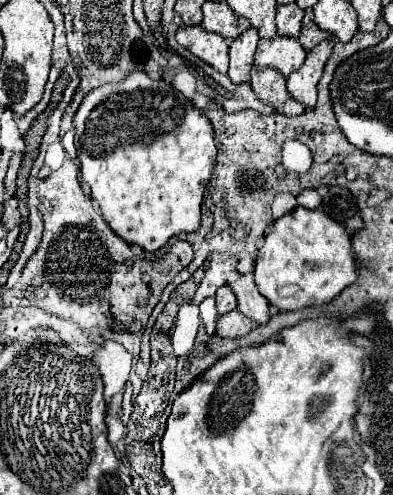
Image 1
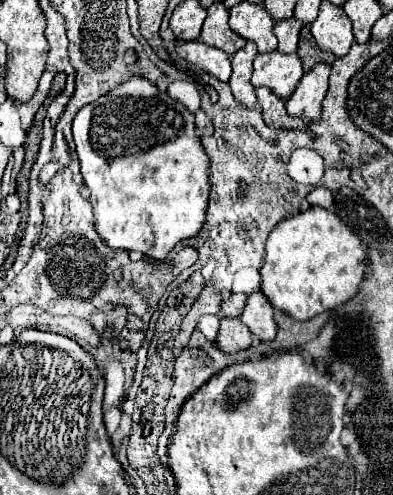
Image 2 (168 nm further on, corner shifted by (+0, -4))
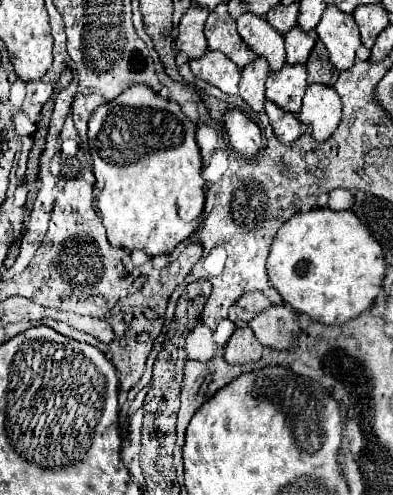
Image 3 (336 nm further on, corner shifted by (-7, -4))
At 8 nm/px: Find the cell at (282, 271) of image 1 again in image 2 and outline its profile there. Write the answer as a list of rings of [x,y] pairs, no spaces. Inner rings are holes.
[[[310,207],[298,215],[282,219],[266,241],[266,257],[260,269],[262,293],[274,309],[288,313],[296,321],[308,321],[322,311],[348,303],[364,279],[368,255],[360,237],[342,219],[322,207]]]

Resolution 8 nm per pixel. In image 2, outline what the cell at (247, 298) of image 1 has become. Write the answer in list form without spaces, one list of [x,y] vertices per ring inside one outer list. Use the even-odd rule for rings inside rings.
[[[262,293],[248,295],[248,303],[240,319],[260,341],[274,341],[278,329],[274,321],[274,307]]]

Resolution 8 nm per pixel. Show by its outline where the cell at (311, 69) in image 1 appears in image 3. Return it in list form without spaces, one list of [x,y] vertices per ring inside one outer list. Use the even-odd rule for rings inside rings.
[[[313,83],[307,87],[297,119],[309,127],[317,141],[325,141],[341,121],[341,101],[333,87]]]

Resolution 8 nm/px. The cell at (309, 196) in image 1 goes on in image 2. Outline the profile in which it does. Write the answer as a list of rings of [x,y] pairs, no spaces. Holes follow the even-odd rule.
[[[316,187],[312,193],[308,193],[306,197],[310,201],[310,205],[320,205],[324,209],[330,209],[330,205],[334,203],[334,193],[330,189],[324,187]]]

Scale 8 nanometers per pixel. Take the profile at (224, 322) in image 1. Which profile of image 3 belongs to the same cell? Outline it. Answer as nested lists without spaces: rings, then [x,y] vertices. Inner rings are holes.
[[[241,325],[231,335],[229,343],[225,345],[225,361],[227,363],[249,363],[261,359],[263,345],[255,339],[253,331],[247,325]]]

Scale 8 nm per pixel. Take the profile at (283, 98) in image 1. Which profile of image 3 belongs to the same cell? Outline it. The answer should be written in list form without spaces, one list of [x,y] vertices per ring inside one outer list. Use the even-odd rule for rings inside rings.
[[[265,101],[265,113],[269,117],[273,133],[279,137],[281,143],[291,143],[307,131],[307,125],[303,125],[295,115],[283,111],[281,107],[277,107],[271,101]]]

